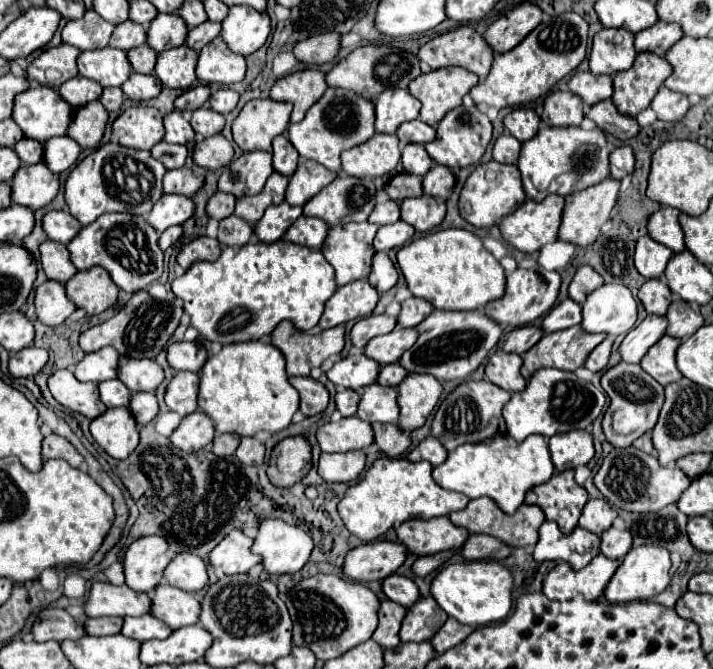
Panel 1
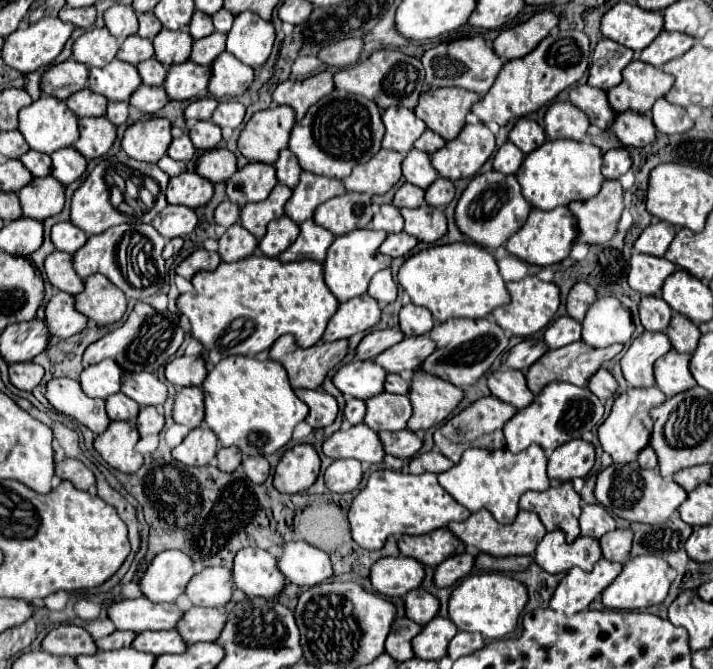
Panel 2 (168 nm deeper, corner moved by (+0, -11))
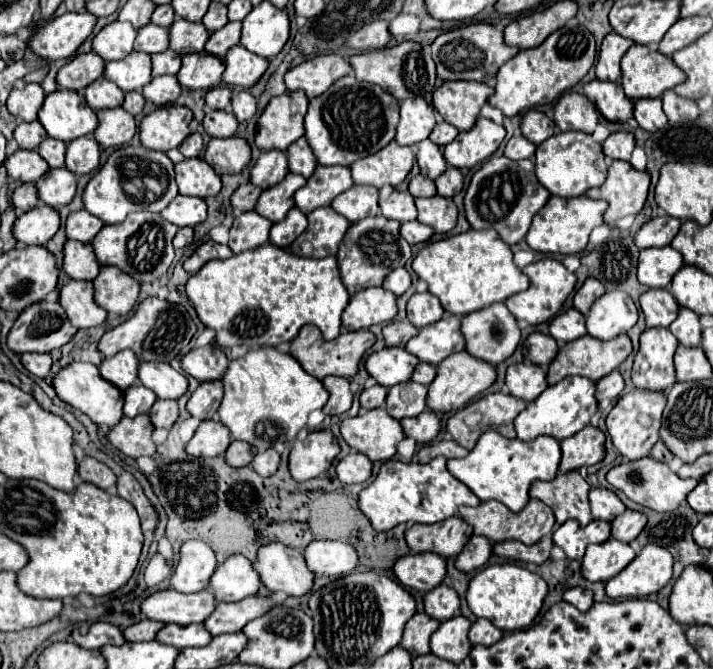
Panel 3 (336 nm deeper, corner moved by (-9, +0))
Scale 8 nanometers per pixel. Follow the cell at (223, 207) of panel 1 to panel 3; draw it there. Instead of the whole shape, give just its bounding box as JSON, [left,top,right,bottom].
[230,184,260,212]

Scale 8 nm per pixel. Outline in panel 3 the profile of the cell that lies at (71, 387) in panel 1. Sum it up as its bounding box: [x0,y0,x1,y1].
[52,362,122,426]

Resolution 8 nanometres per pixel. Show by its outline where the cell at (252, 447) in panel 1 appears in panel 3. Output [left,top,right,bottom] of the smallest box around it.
[252,448,280,476]

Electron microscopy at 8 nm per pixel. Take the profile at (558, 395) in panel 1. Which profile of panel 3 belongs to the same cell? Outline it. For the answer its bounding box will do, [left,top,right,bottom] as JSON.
[514,376,598,442]

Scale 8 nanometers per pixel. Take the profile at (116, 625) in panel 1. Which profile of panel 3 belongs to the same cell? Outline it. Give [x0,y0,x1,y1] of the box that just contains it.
[124,620,164,642]

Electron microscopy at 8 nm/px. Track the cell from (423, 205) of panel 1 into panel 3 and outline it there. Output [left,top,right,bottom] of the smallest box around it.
[416,196,456,234]

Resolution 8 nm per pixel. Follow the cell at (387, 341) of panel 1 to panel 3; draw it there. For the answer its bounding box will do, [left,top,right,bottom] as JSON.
[406,318,464,366]

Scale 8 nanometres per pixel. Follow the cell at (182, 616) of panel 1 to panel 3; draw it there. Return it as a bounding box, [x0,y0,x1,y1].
[204,596,272,636]

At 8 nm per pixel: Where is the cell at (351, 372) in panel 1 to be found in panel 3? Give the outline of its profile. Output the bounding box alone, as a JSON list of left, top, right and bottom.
[364,348,418,388]

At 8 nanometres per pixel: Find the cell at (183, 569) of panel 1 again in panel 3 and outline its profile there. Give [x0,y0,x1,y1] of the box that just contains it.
[208,554,260,602]

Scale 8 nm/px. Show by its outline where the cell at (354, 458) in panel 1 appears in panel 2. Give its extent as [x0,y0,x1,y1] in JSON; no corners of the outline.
[325,459,363,493]

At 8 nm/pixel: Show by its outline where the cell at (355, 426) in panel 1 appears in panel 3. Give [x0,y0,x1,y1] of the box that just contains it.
[340,408,404,460]

